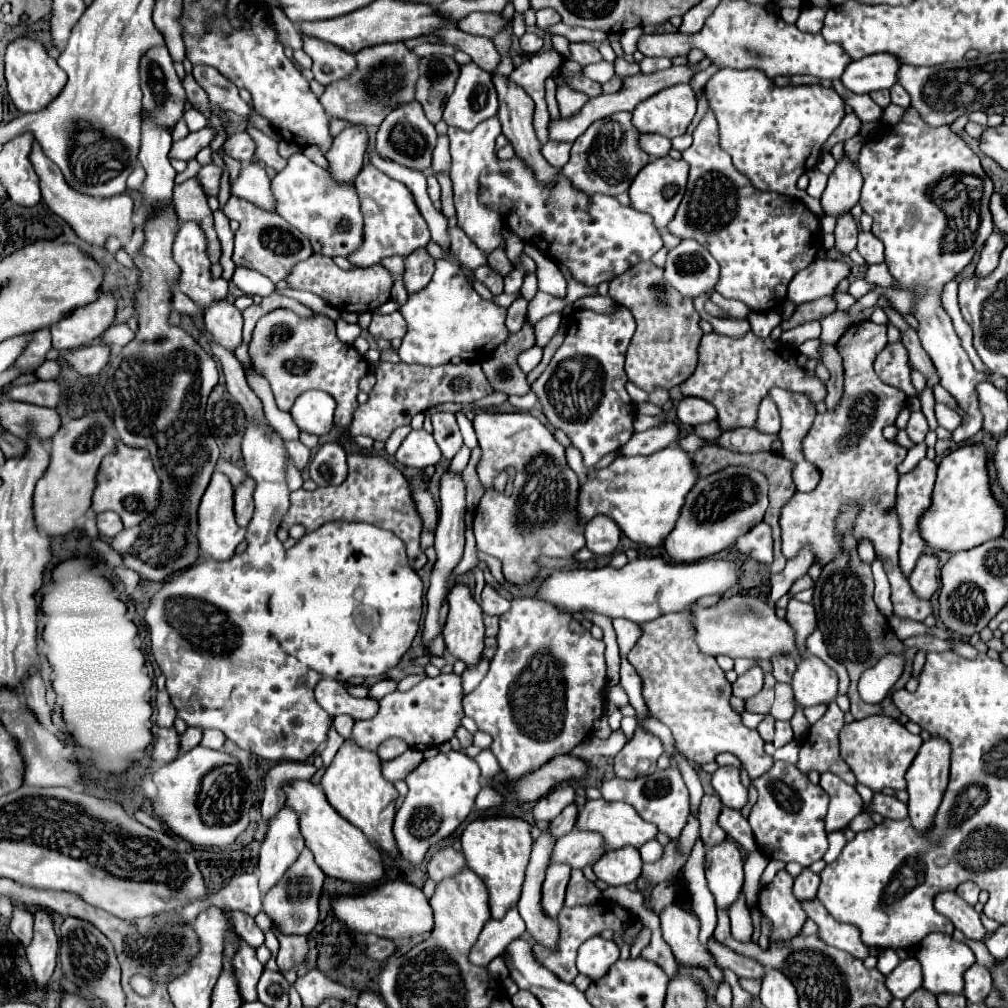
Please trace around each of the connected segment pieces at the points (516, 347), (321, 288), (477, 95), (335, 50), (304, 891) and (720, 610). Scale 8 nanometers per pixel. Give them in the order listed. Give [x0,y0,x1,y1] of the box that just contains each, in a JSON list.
[[481,323,533,395],[287,253,393,313],[443,63,497,131],[301,35,357,85],[263,849,325,937],[693,595,797,661]]

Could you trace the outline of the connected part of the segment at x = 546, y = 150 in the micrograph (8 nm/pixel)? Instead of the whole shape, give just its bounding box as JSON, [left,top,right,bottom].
[543,141,571,169]

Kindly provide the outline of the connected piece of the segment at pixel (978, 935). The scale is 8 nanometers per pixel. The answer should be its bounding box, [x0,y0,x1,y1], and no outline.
[933,891,987,941]

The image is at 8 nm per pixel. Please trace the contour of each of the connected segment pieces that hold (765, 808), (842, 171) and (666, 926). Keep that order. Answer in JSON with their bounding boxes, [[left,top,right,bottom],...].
[[749,761,829,867],[821,157,863,219],[659,905,723,985]]

